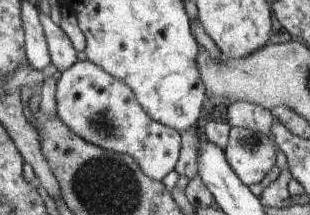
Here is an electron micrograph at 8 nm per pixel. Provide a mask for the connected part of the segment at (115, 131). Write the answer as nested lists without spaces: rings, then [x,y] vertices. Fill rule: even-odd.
[[[77,61],[56,80],[59,118],[79,138],[109,151],[130,155],[145,175],[162,181],[175,170],[181,152],[178,130],[153,120],[137,102],[133,90],[91,61]]]

